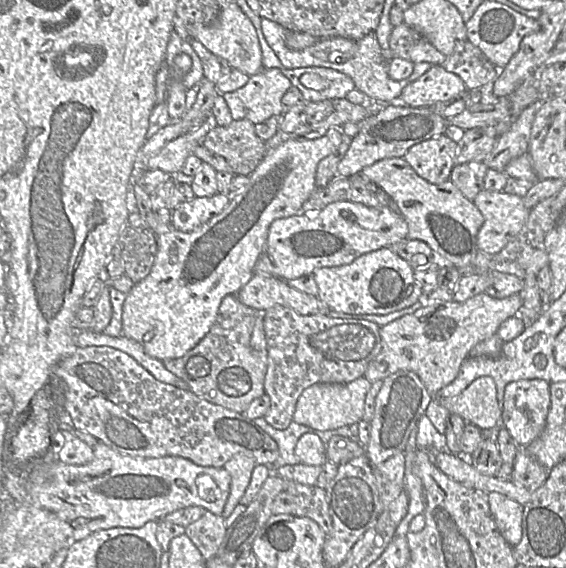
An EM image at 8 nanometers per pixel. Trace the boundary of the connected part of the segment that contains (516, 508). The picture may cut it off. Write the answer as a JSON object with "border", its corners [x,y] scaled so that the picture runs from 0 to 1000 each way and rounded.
{"border":[[[880,866],[862,870],[862,886],[873,919],[903,961],[912,961],[922,947],[922,907],[926,891]]]}

